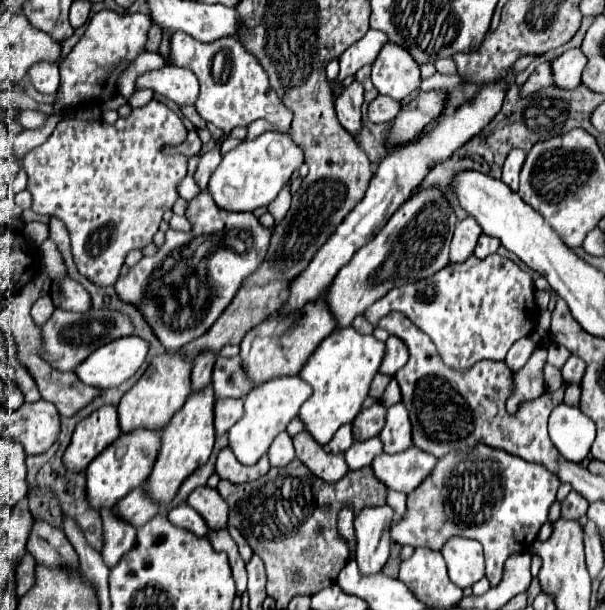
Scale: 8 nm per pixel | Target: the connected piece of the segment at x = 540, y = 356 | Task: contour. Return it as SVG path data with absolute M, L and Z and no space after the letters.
M537 348L533 352L533 356L529 358L529 362L513 374L515 378L515 390L511 394L511 398L507 400L507 412L515 414L515 410L519 410L519 406L523 402L535 400L541 394L545 394L545 382L543 382L543 366L547 362L547 350L545 348Z

